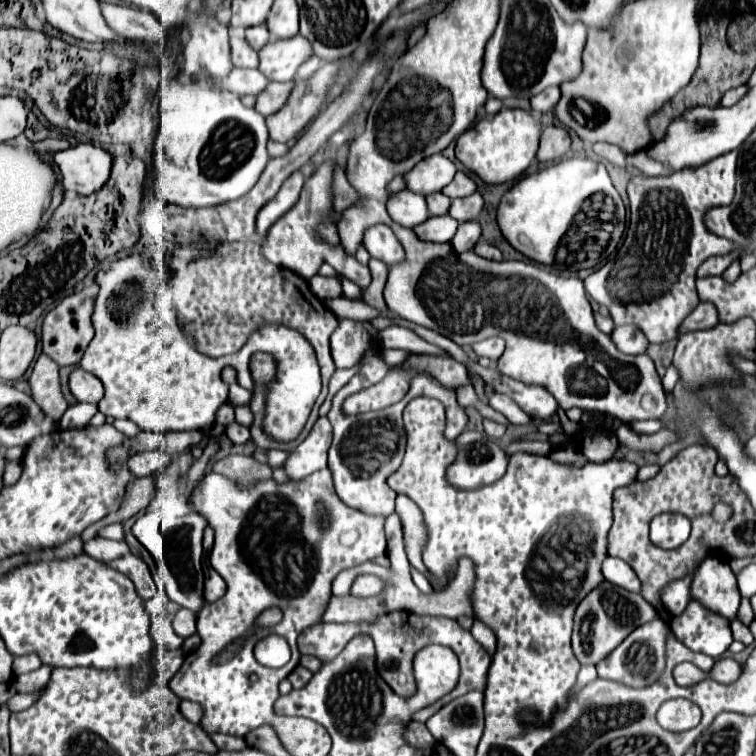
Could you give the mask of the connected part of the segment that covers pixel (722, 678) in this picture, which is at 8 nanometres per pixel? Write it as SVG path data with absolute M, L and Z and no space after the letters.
M723 656L723 658L715 660L715 666L711 668L709 676L723 684L731 684L739 678L739 664L731 656Z

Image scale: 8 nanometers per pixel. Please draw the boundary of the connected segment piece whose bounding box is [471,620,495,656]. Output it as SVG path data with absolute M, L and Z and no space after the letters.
M475 620L475 622L473 622L473 628L471 628L471 634L475 636L475 640L477 640L479 644L485 646L487 654L491 654L491 656L495 654L495 634L491 632L491 628L487 628L483 622Z

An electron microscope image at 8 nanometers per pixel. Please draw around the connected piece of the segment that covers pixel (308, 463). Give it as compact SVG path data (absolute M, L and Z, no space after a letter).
M321 416L315 422L309 436L285 460L283 470L289 476L289 480L303 480L315 470L323 470L327 466L327 450L331 446L331 438L331 422L325 416Z

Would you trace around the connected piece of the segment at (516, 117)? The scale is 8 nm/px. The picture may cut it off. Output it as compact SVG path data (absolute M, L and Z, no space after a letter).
M501 108L495 116L483 118L467 132L463 132L455 146L457 160L471 172L475 172L485 184L503 184L519 178L537 154L541 134L539 116L525 110Z

